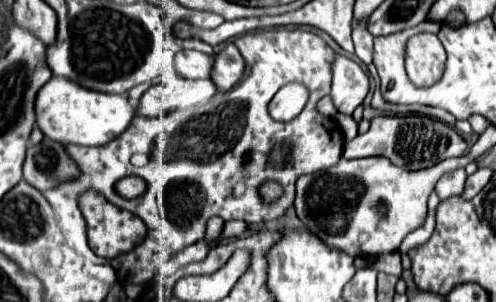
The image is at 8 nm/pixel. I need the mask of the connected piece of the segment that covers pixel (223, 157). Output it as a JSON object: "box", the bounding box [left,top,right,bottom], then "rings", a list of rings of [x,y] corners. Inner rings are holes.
{"box":[44,27,344,285],"rings":[[[294,27],[246,33],[236,37],[234,45],[244,57],[244,77],[236,87],[218,93],[206,105],[192,107],[184,113],[152,119],[136,115],[132,125],[116,137],[116,141],[110,141],[104,147],[66,145],[68,155],[80,169],[80,177],[44,191],[68,245],[94,263],[112,265],[120,285],[142,285],[152,281],[162,263],[168,263],[184,247],[204,239],[206,221],[214,215],[224,221],[242,219],[250,225],[282,217],[294,205],[296,179],[300,175],[330,169],[340,161],[344,147],[342,133],[334,119],[322,119],[316,111],[316,103],[330,93],[334,51],[318,35]],[[290,81],[306,85],[310,99],[294,121],[280,123],[268,115],[268,103],[276,91]],[[276,145],[288,149],[290,161],[284,167],[274,167],[270,163],[268,155]],[[136,153],[146,155],[148,163],[142,167],[132,165],[130,159]],[[130,175],[146,181],[146,193],[136,199],[124,199],[116,193],[116,183]],[[268,179],[276,179],[286,191],[286,195],[272,205],[262,203],[258,197],[260,183]],[[238,183],[244,185],[244,193],[234,191]],[[88,189],[96,189],[116,207],[132,211],[146,223],[146,239],[136,249],[114,259],[94,255],[88,247],[86,223],[76,201],[78,195]]]}

